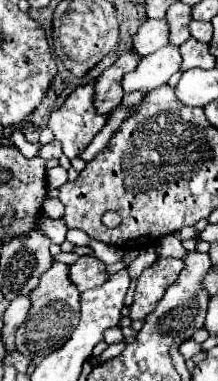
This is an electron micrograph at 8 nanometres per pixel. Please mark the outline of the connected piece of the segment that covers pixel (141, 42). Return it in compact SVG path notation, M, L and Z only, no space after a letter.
M165 17L163 19L147 19L139 27L137 35L133 37L133 49L143 57L161 49L167 43L169 43L169 23Z

